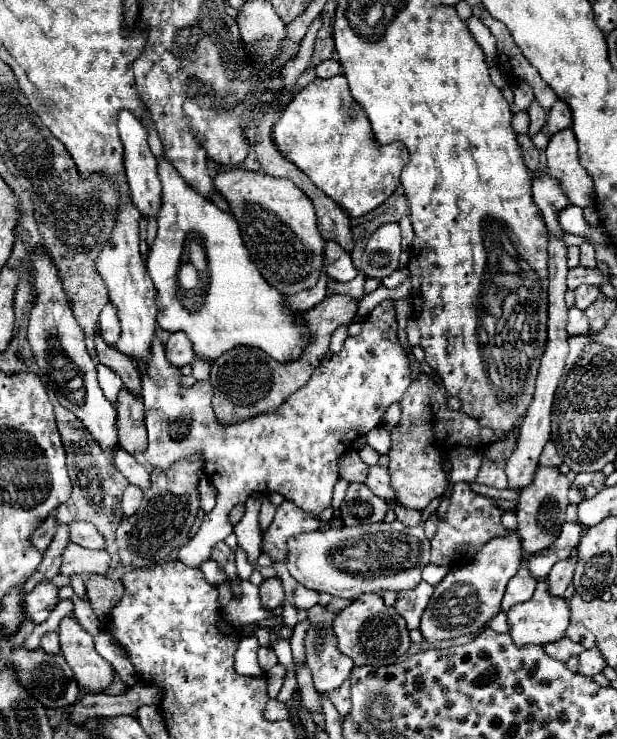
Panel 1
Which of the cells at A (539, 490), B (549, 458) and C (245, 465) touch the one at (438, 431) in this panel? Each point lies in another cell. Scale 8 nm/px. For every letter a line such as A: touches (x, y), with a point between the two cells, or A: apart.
A: apart
B: apart
C: touches (405, 391)

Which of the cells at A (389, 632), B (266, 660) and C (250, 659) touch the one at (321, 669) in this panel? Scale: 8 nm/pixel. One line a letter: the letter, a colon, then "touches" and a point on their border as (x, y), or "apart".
A: touches (337, 640)
B: apart
C: apart

